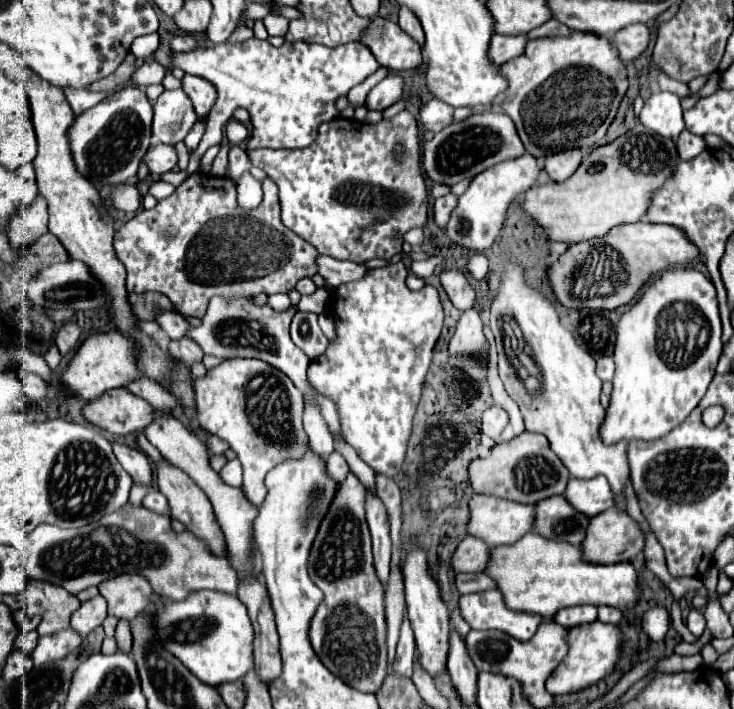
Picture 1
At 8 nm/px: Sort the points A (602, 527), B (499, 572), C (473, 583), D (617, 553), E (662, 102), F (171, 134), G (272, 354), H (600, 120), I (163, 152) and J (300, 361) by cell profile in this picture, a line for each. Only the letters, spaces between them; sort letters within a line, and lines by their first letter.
A D
B
C
E
F
G J
H
I

